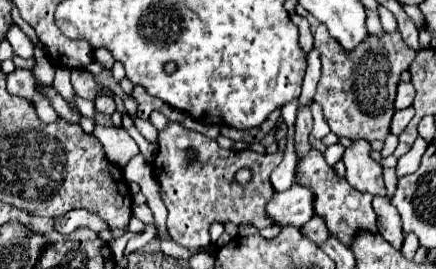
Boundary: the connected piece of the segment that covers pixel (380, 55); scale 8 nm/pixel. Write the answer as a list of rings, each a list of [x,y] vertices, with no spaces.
[[[318,25],[314,33],[314,47],[320,51],[322,59],[322,77],[314,101],[322,105],[330,131],[354,141],[384,141],[390,135],[390,121],[396,111],[394,99],[400,73],[412,65],[418,51],[412,51],[396,31],[386,33],[382,39],[370,35],[358,49],[348,53],[336,43],[336,39],[332,39],[332,35],[328,35],[324,25]]]

